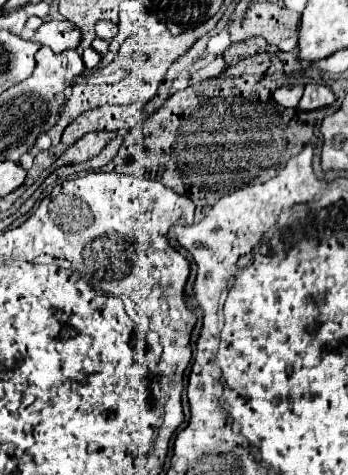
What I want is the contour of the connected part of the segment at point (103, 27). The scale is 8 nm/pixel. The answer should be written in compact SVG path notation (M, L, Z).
M97 22L95 32L97 32L97 38L109 42L117 34L117 24L113 24L113 22Z

